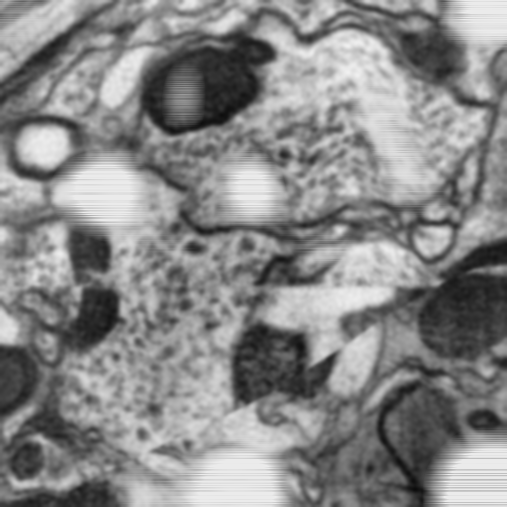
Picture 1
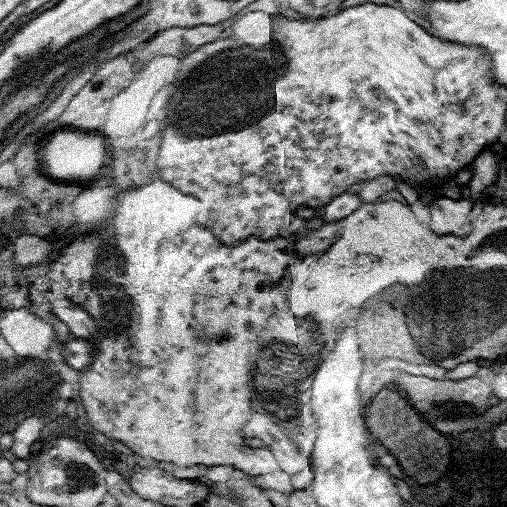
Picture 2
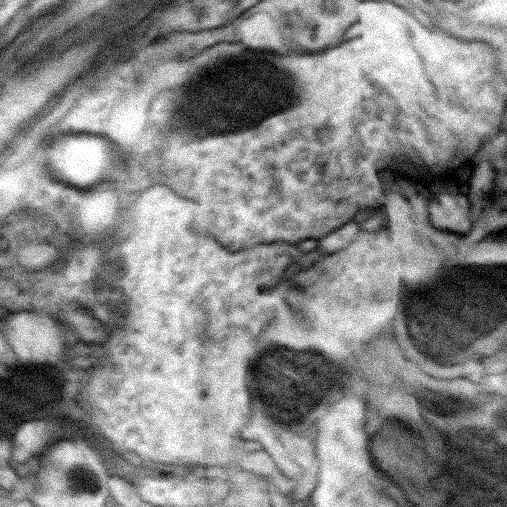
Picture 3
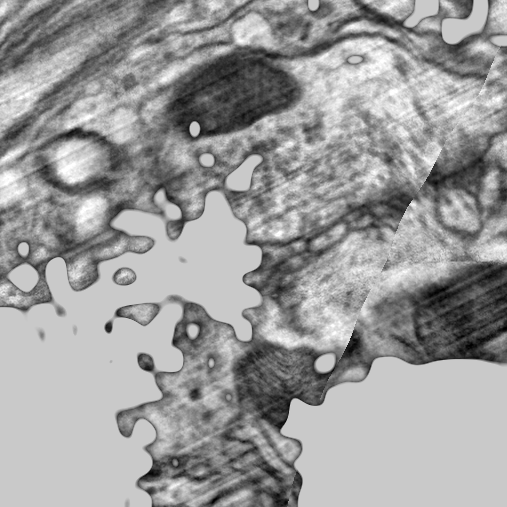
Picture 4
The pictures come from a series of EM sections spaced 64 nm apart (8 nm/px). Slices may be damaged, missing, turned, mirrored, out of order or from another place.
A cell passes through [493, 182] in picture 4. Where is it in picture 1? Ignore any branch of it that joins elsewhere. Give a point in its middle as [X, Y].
[468, 175]

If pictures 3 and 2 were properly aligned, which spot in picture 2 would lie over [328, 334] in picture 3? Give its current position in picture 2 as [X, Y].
[326, 302]

